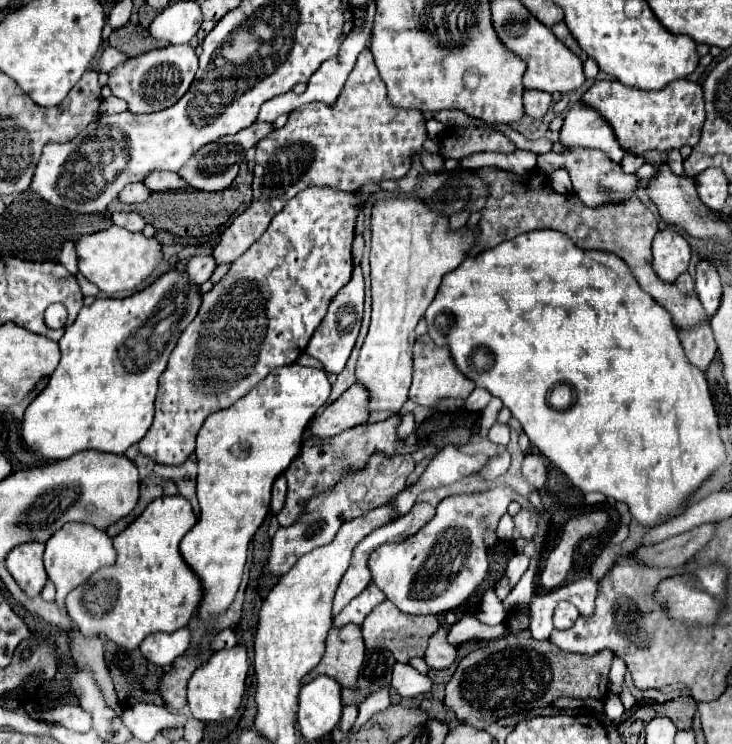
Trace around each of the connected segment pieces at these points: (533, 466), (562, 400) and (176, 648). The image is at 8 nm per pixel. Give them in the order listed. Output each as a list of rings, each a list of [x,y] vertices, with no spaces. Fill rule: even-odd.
[[[536,452],[526,454],[524,462],[522,462],[522,476],[526,478],[526,482],[532,488],[540,490],[546,482],[546,460],[544,460],[544,456],[536,454]]]
[[[558,384],[548,398],[549,404],[556,410],[566,410],[572,406],[572,388],[568,384]]]
[[[184,626],[170,634],[158,632],[144,638],[144,642],[140,644],[140,652],[154,666],[166,668],[166,666],[172,666],[172,662],[186,652],[188,644],[190,644],[190,630]]]

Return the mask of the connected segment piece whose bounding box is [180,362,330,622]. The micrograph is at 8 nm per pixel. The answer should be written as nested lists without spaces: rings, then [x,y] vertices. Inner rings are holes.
[[[294,362],[290,366],[272,370],[272,374],[268,374],[268,378],[264,378],[264,382],[256,386],[256,390],[250,390],[244,398],[236,400],[228,410],[210,414],[204,420],[196,438],[200,518],[198,524],[180,542],[180,554],[184,562],[192,568],[192,572],[198,576],[202,584],[202,600],[194,614],[198,616],[200,622],[210,622],[222,616],[234,602],[234,596],[238,592],[244,574],[248,544],[270,508],[272,484],[276,476],[280,476],[290,466],[292,458],[298,456],[302,432],[312,420],[312,416],[318,412],[318,408],[328,400],[328,396],[330,396],[330,382],[326,372],[320,368],[306,368]]]

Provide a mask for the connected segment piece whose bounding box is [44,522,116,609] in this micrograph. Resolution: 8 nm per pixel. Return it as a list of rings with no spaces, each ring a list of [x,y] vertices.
[[[64,524],[52,538],[46,540],[46,550],[44,550],[44,566],[48,578],[56,586],[56,602],[60,609],[65,608],[66,594],[86,582],[96,570],[110,566],[116,562],[116,550],[112,546],[112,540],[106,536],[104,530],[98,530],[90,524]]]

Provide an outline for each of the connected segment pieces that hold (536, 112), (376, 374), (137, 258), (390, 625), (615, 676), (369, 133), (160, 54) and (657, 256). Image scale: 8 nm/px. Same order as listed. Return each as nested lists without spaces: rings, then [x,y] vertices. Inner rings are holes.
[[[526,90],[524,92],[524,110],[532,118],[542,118],[552,102],[552,96],[548,92],[538,90]]]
[[[398,196],[378,200],[372,208],[372,252],[370,252],[370,268],[372,268],[372,322],[368,336],[360,348],[358,364],[356,364],[356,382],[362,384],[368,394],[368,412],[390,410],[398,414],[406,402],[410,380],[412,380],[412,348],[416,342],[416,324],[424,316],[426,308],[434,300],[440,280],[444,274],[452,272],[466,258],[468,250],[474,246],[476,228],[466,232],[448,232],[448,220],[434,214],[428,206],[424,206],[416,196]]]
[[[110,226],[108,230],[82,236],[76,242],[76,252],[78,252],[78,270],[106,294],[134,290],[164,260],[162,244],[156,238],[146,238],[142,232],[130,232],[120,226]]]
[[[384,600],[382,604],[378,604],[364,620],[362,624],[362,632],[364,632],[364,642],[366,648],[382,648],[382,650],[390,650],[394,654],[394,658],[402,664],[408,664],[412,658],[416,656],[424,656],[426,646],[430,636],[438,630],[438,620],[436,616],[408,616],[402,614],[392,602]]]
[[[614,654],[614,660],[612,660],[612,670],[610,670],[610,692],[614,692],[614,694],[620,694],[620,684],[622,684],[622,680],[624,680],[624,676],[626,676],[626,664],[624,664],[624,660],[620,658],[620,656],[616,656]]]
[[[366,48],[358,56],[334,104],[312,102],[296,108],[290,112],[284,128],[274,130],[256,144],[254,200],[250,208],[224,230],[220,244],[212,250],[216,266],[232,264],[264,234],[284,204],[308,186],[334,186],[354,192],[364,184],[380,184],[406,176],[414,154],[426,138],[426,120],[418,110],[396,110],[390,106],[386,86]]]
[[[190,44],[166,46],[160,50],[140,54],[136,58],[128,58],[124,64],[120,64],[110,72],[108,86],[112,88],[114,96],[128,102],[128,110],[132,114],[158,112],[170,108],[186,94],[186,90],[194,80],[196,70],[198,70],[198,58],[190,48]]]
[[[674,228],[660,230],[652,244],[654,252],[654,272],[662,282],[674,284],[680,274],[688,270],[690,264],[690,246]]]

